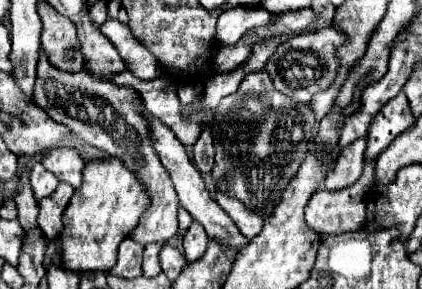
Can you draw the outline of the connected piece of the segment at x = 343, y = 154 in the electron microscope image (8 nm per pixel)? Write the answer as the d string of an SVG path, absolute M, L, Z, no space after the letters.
M359 138L353 144L341 148L333 170L327 174L323 182L325 190L335 192L353 186L363 172L363 154L365 154L365 138Z

